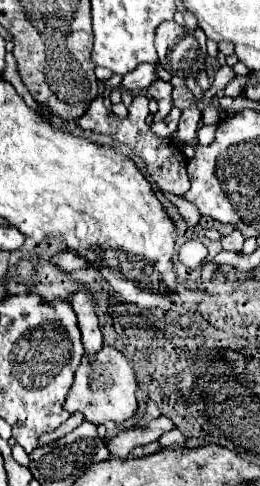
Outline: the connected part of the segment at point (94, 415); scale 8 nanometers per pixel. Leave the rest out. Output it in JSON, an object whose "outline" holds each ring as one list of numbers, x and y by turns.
{"outline":[[102,346,94,356,84,356,80,366,76,368,74,384,68,390,68,396,64,400,64,410,82,412,84,418,92,424,104,424,104,422,124,422,136,414,136,388,138,378,128,362,128,358,116,350,114,346]]}

